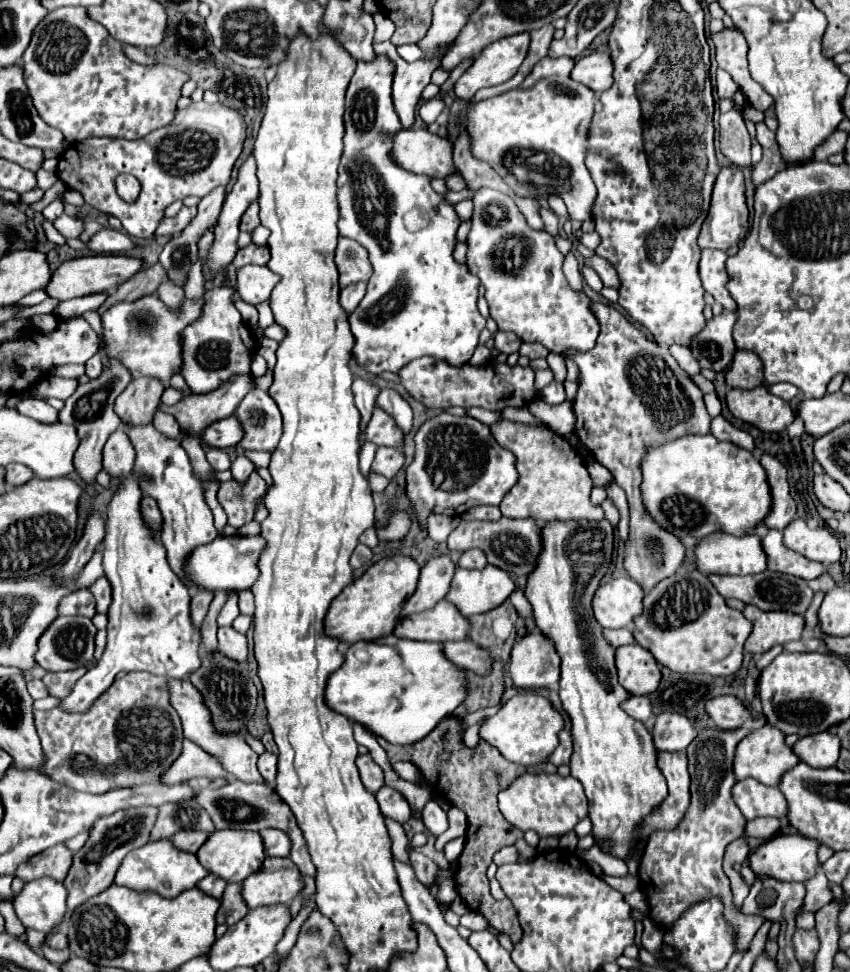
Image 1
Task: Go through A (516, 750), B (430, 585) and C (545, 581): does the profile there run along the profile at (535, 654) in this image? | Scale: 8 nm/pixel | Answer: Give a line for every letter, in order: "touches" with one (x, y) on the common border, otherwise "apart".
A: touches (528, 689)
B: apart
C: touches (555, 651)

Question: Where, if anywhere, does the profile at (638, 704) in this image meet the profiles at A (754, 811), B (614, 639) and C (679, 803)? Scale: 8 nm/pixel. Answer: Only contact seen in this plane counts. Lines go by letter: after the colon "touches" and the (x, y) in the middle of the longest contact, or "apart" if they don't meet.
A: apart
B: apart
C: apart

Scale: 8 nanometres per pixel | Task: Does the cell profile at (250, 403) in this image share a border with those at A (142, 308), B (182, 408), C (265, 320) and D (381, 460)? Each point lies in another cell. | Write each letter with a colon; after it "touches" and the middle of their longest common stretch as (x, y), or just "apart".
A: apart
B: touches (242, 399)
C: apart
D: apart

